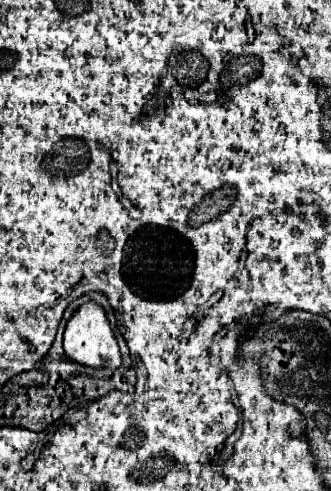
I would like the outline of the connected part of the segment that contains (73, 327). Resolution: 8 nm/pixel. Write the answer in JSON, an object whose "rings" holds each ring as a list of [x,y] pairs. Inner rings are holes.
{"rings":[[[86,301],[84,305],[80,305],[74,311],[74,315],[66,323],[66,331],[64,331],[64,353],[72,361],[88,365],[88,367],[110,367],[110,369],[120,367],[120,363],[122,363],[120,349],[118,349],[116,337],[112,333],[110,321],[108,321],[102,305],[98,305],[96,301]]]}

